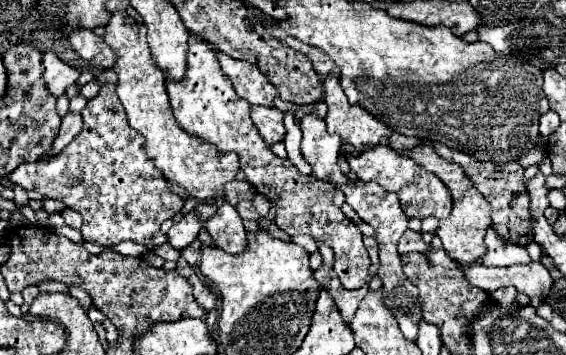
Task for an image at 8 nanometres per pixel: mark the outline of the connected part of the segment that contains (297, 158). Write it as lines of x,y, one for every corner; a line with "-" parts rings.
286,112
284,114
284,126
286,126
286,138
284,138
284,146
286,146
286,152
288,152
288,160
302,172
302,174
312,174
310,166
304,162
302,154
300,154
300,140
302,140
302,132
300,132
300,126
296,124
294,120
294,114
292,112

